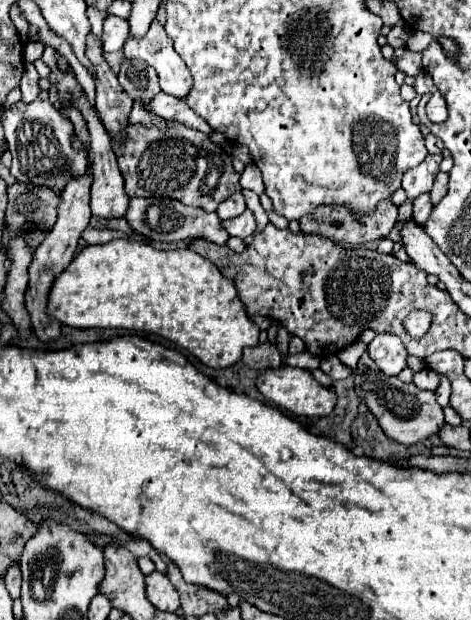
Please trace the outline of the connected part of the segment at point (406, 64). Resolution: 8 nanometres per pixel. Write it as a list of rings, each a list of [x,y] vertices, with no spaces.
[[[405,49],[403,57],[397,59],[395,65],[397,65],[397,69],[401,69],[405,75],[413,75],[413,77],[415,77],[415,75],[423,69],[423,65],[421,65],[421,55],[423,55],[421,51],[415,53],[415,51]]]

